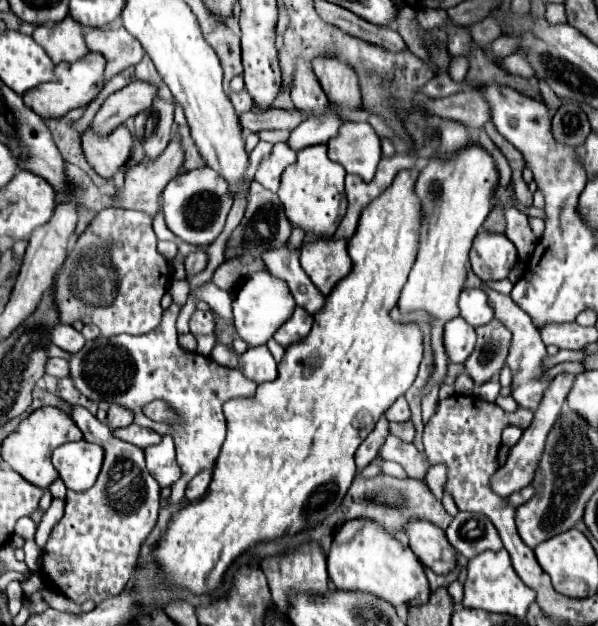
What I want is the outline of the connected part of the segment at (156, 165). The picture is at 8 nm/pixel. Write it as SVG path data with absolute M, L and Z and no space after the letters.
M174 136L168 144L168 148L154 160L142 160L136 166L130 166L124 174L124 184L120 188L116 188L114 194L114 206L118 208L132 208L132 210L142 210L150 216L156 216L158 212L158 196L162 194L162 188L174 178L178 176L178 170L182 168L182 160L184 160L184 152L180 148L180 140L178 136Z

